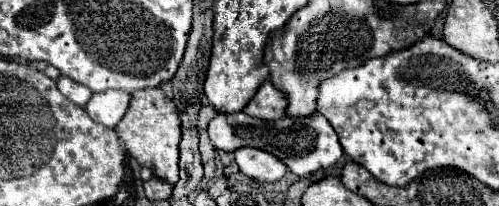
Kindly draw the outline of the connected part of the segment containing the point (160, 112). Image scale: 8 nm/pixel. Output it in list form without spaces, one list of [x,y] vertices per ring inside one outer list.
[[[142,89],[132,93],[130,111],[116,125],[116,133],[126,151],[142,165],[148,167],[158,179],[176,185],[178,183],[178,143],[180,143],[180,119],[172,99],[162,89]]]

